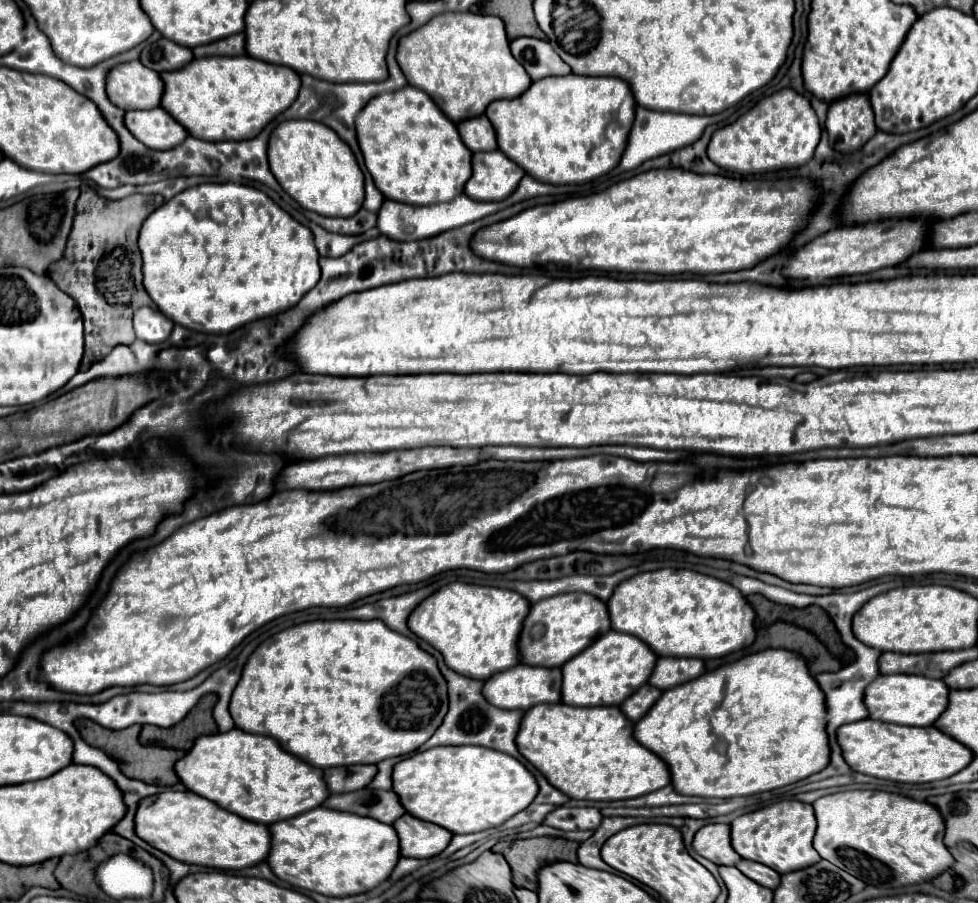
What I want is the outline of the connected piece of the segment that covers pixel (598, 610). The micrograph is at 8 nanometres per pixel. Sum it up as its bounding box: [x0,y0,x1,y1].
[519,593,609,667]

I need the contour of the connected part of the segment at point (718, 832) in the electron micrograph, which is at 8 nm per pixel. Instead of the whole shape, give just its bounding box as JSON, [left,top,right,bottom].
[693,823,741,865]

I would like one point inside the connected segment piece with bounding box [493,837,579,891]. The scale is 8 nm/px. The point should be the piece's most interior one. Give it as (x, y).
(524, 856)

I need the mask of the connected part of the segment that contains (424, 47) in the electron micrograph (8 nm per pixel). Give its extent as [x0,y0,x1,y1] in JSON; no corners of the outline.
[397,11,531,123]

